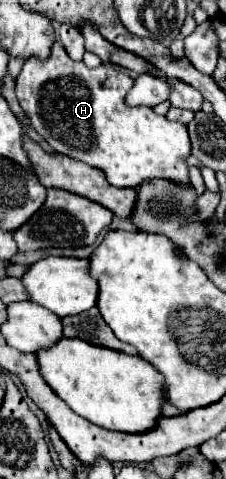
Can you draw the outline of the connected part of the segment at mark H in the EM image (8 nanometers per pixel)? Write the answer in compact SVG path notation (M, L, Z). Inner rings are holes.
M54 43L50 59L28 59L24 63L16 79L16 95L36 133L54 151L102 169L112 185L138 187L142 181L154 177L164 177L174 183L188 185L188 165L184 159L190 155L190 139L186 125L156 115L152 107L126 105L126 93L132 85L134 79L126 71L114 69L110 65L88 69L82 61L72 61L60 43Z

